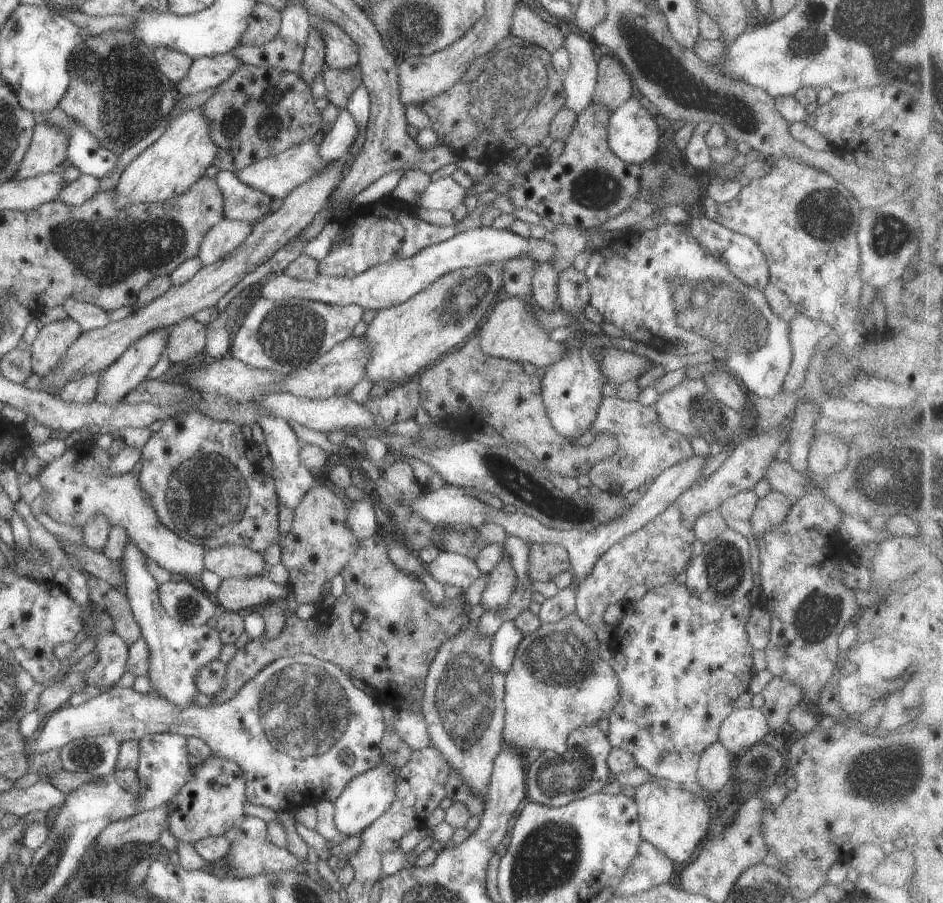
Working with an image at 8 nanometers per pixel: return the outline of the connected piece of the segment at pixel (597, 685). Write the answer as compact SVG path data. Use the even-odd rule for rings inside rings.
M574 612L554 623L540 623L533 632L522 636L513 662L504 674L504 725L501 736L505 745L522 752L535 748L541 752L551 750L561 754L565 752L567 734L571 730L583 724L596 724L597 720L608 716L619 698L619 683L610 663L597 655L597 643L595 628L583 624Z

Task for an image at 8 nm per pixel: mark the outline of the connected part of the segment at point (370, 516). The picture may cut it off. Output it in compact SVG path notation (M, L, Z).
M368 496L348 502L347 505L346 525L357 540L369 538L373 533L381 530L375 521L377 518Z

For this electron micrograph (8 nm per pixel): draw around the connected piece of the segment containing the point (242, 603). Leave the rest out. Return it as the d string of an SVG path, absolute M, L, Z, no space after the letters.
M264 572L258 576L221 579L215 598L219 609L239 612L265 602L282 604L290 592L291 590L285 586L273 584Z

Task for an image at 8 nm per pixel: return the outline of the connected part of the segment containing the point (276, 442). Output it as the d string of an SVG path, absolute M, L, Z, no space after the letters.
M259 416L257 418L257 424L262 430L264 436L264 444L267 447L268 457L271 459L274 480L274 492L275 498L279 506L285 506L289 510L299 504L303 495L312 487L314 483L313 476L309 473L307 468L303 468L299 464L299 450L304 445L304 441L297 438L289 423L281 418L275 418L275 416Z

